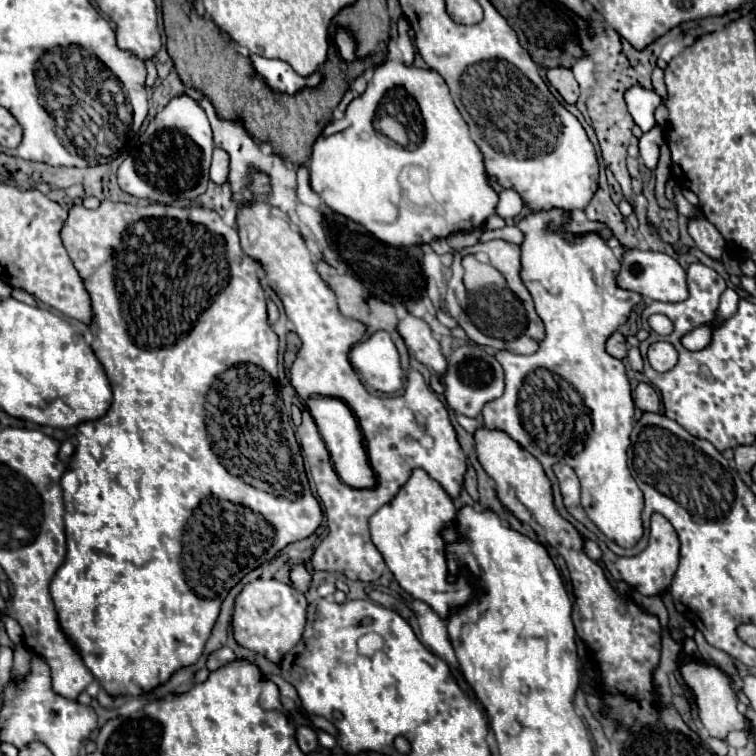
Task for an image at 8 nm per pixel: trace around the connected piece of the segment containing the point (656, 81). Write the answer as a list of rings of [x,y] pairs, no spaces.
[[[655,68],[653,70],[653,90],[663,98],[663,102],[665,102],[665,98],[667,98],[667,92],[665,92],[665,82],[663,82],[663,70],[661,68]]]

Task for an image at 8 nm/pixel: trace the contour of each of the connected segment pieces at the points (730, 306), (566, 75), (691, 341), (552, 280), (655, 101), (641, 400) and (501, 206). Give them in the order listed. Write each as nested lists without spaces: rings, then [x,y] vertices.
[[[727,288],[721,294],[721,304],[717,308],[717,316],[723,320],[729,320],[737,312],[737,306],[739,306],[739,294],[733,288]]]
[[[551,68],[547,70],[549,82],[559,90],[567,104],[575,104],[579,98],[579,84],[569,68]]]
[[[695,328],[681,338],[683,346],[685,346],[687,350],[693,350],[693,352],[695,352],[695,350],[703,350],[705,346],[709,346],[711,340],[713,340],[713,334],[695,334]]]
[[[539,212],[527,214],[519,220],[517,226],[525,236],[521,244],[521,280],[531,292],[535,308],[545,324],[545,340],[531,356],[497,352],[497,360],[505,370],[505,392],[501,398],[489,402],[483,408],[483,420],[487,428],[505,430],[515,442],[529,450],[541,462],[547,476],[553,476],[553,464],[569,464],[581,480],[581,502],[587,516],[615,544],[633,546],[643,534],[641,513],[644,503],[643,494],[637,482],[631,478],[627,466],[627,448],[629,434],[633,430],[635,404],[631,398],[631,384],[625,366],[621,360],[607,354],[605,342],[621,324],[629,320],[629,314],[633,306],[641,300],[641,296],[617,288],[615,276],[619,272],[619,260],[597,232],[585,232],[583,236],[577,236],[575,242],[573,238],[569,238],[569,234],[563,234],[563,230],[547,232],[547,226],[543,224],[541,216],[543,214]]]
[[[633,86],[625,92],[625,102],[627,102],[627,108],[629,108],[635,124],[643,132],[649,132],[651,128],[657,126],[653,114],[655,114],[655,108],[661,104],[661,98],[653,90]]]
[[[639,382],[639,386],[635,388],[635,404],[643,412],[657,412],[661,408],[661,398],[651,384]]]
[[[503,190],[499,192],[499,204],[497,204],[497,214],[501,218],[513,218],[519,216],[523,210],[523,200],[519,196],[519,192],[515,190]]]

